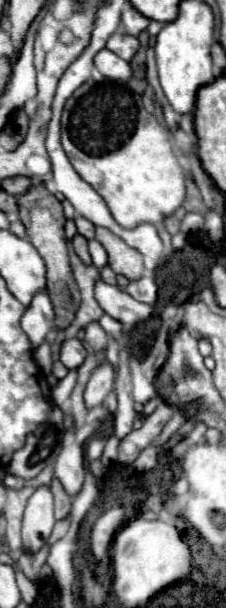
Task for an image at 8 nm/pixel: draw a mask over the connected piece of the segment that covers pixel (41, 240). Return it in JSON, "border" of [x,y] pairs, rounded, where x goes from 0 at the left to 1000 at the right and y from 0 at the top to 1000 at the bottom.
{"border":[[[146,304],[102,324],[75,327],[75,334],[84,334],[93,363],[119,377],[119,390],[208,436],[208,475],[217,475],[217,488],[226,488],[235,508],[243,508],[243,538],[296,541],[350,505],[350,475],[332,469],[332,459],[323,459],[323,449],[305,439],[296,393],[288,393],[288,380],[279,380],[279,370],[288,370],[279,340],[270,340],[270,331],[235,327],[235,324],[243,321],[217,317],[190,304]]]}

